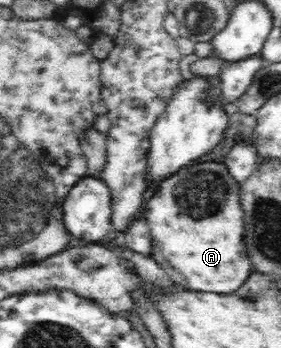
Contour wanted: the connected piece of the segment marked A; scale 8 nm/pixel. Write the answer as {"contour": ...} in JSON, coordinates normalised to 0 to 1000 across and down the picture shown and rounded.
{"contour":[[[715,466],[648,483],[594,517],[523,575],[516,632],[544,684],[541,747],[609,793],[637,822],[687,839],[819,848],[847,836],[904,784],[872,698],[872,641],[854,589],[854,529],[829,517],[797,468]]]}

